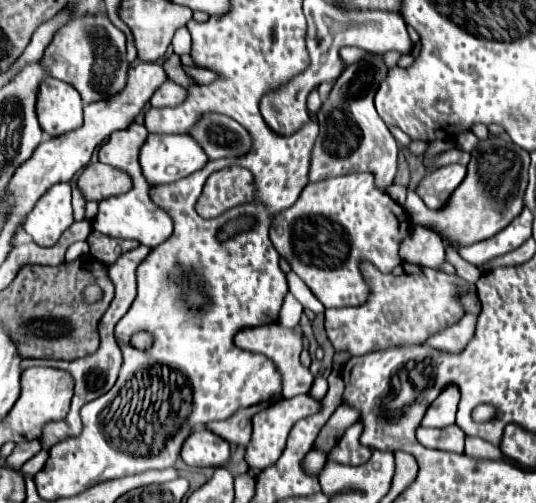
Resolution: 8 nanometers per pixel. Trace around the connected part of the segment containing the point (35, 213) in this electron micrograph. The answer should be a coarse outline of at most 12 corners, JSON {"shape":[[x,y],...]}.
{"shape":[[53,185],[23,221],[53,247],[73,223],[71,185]]}

